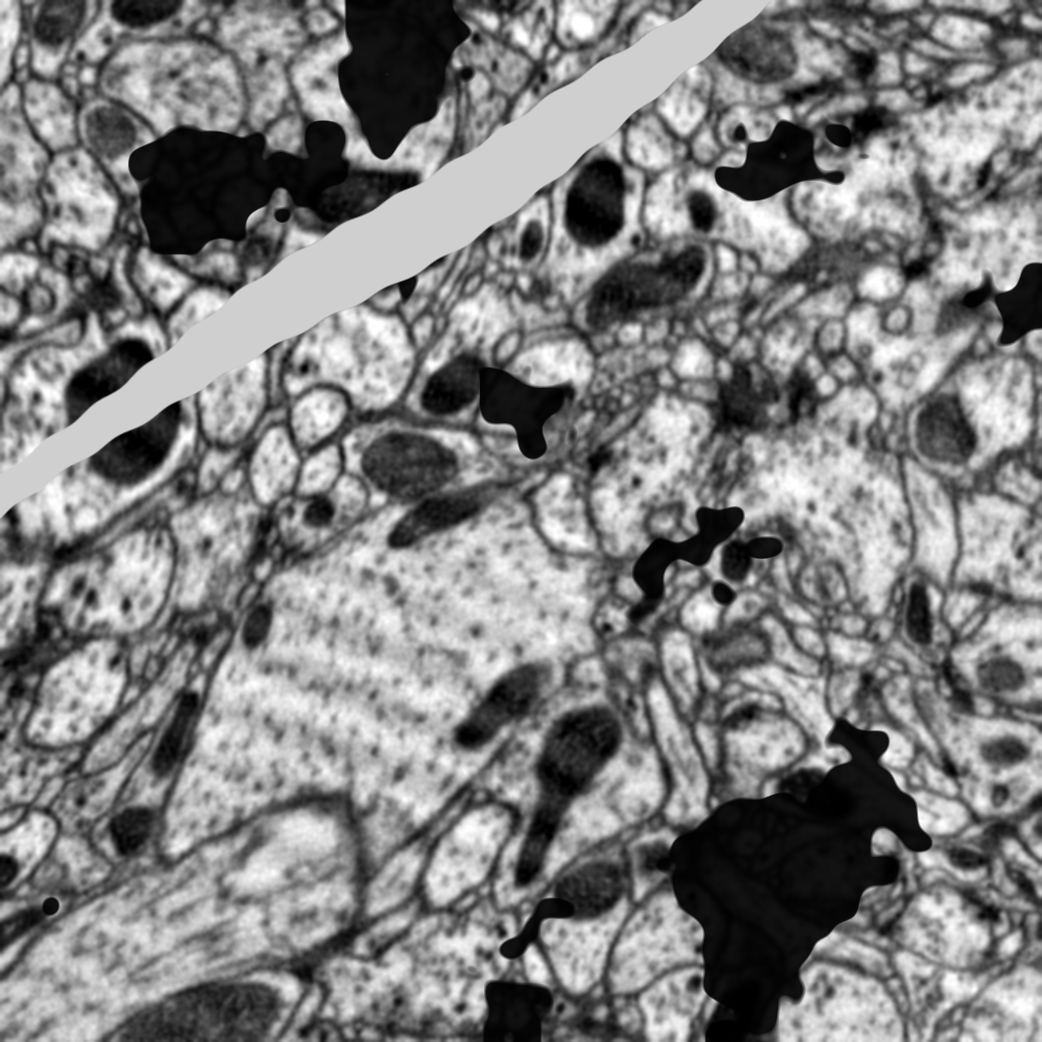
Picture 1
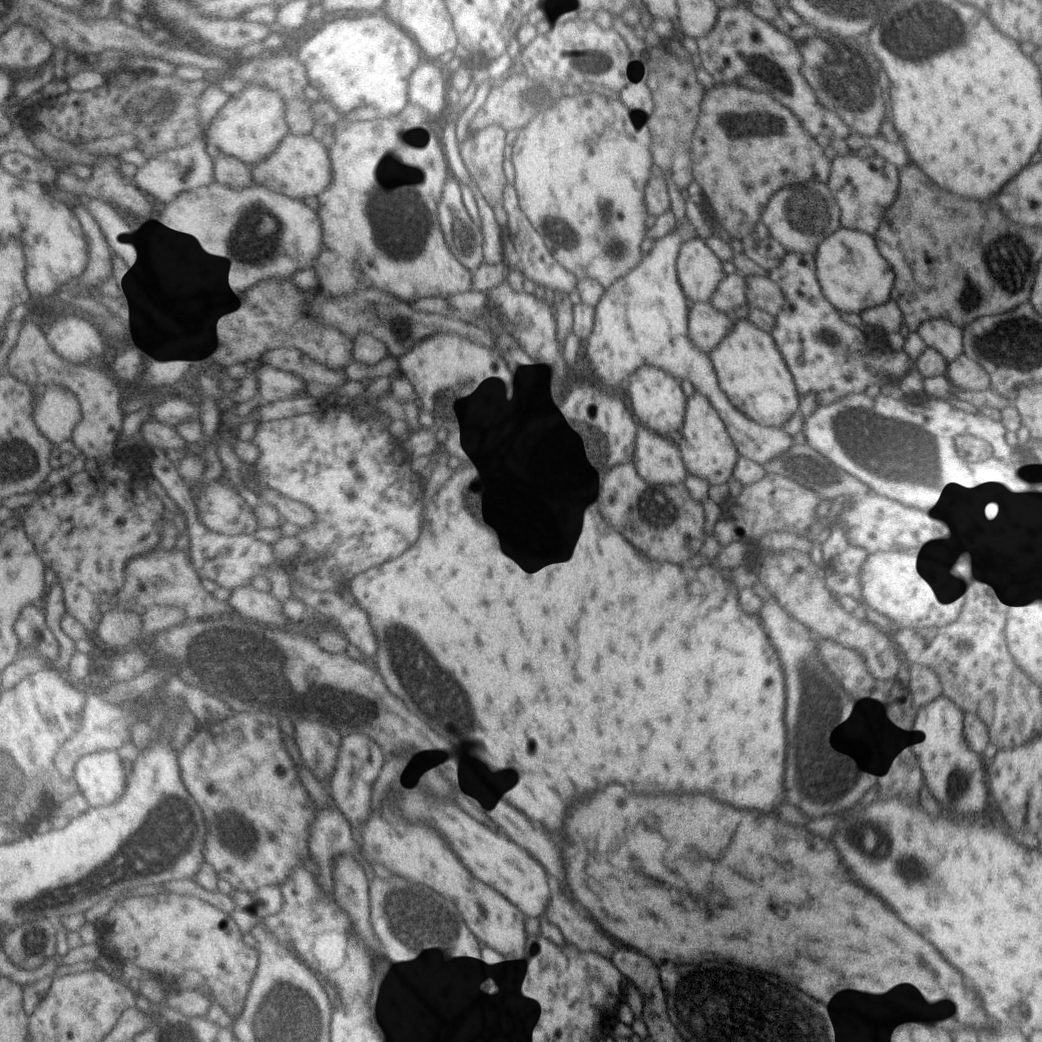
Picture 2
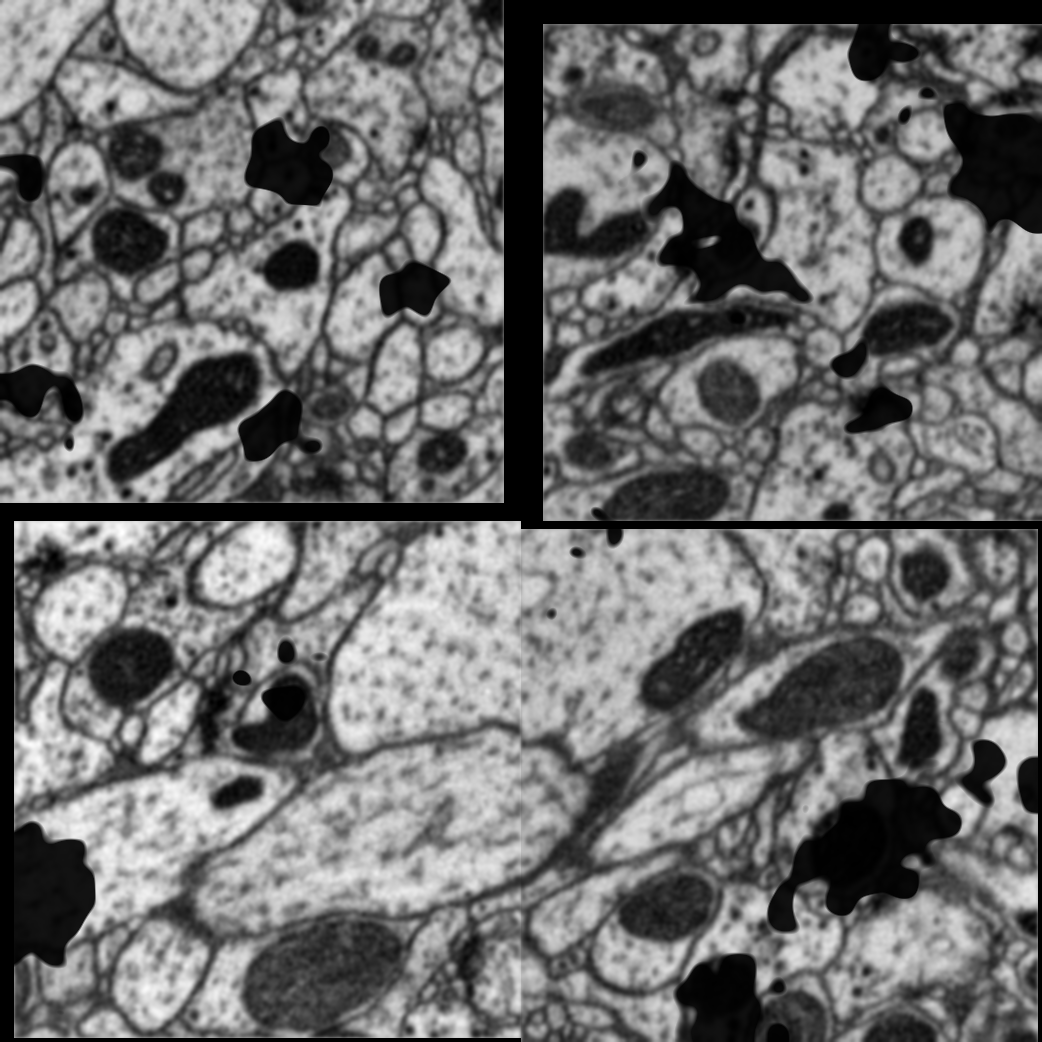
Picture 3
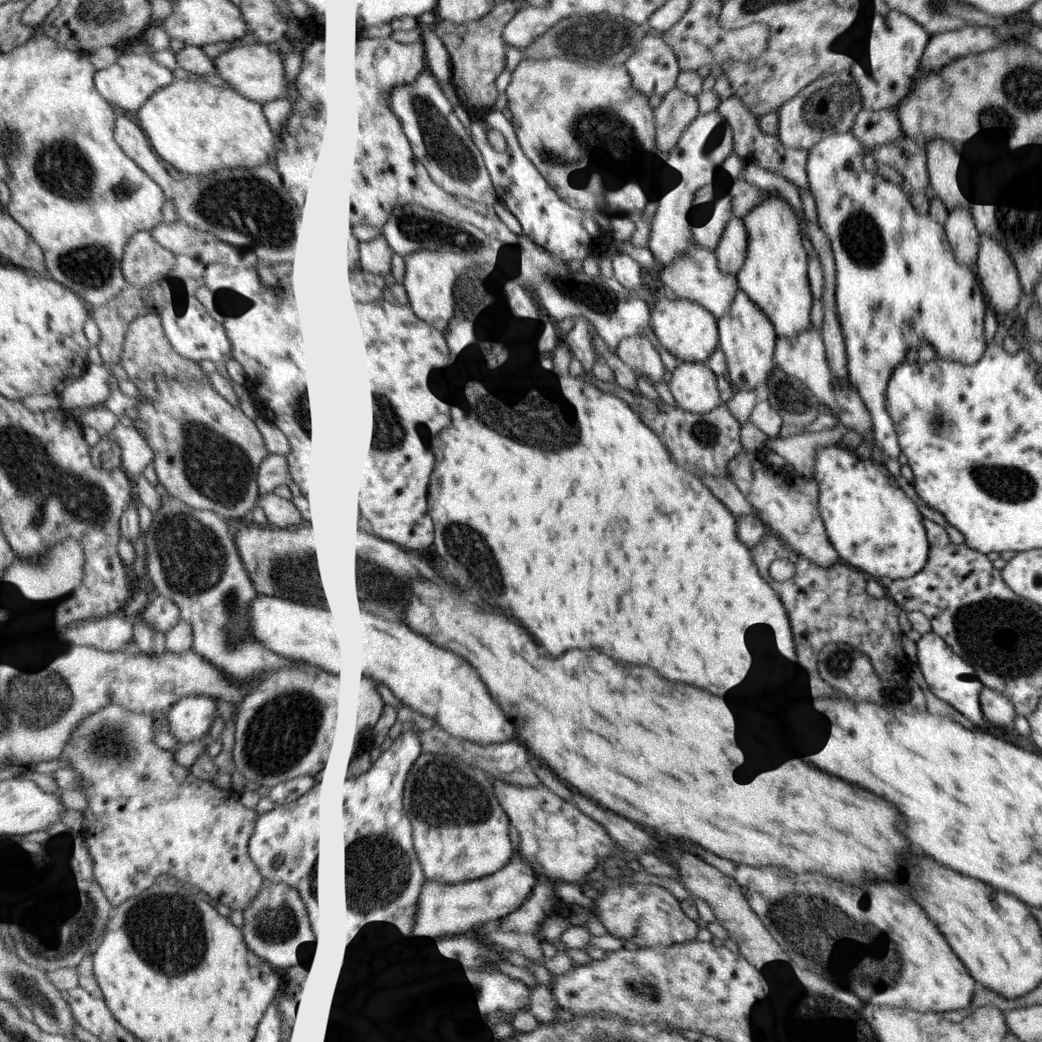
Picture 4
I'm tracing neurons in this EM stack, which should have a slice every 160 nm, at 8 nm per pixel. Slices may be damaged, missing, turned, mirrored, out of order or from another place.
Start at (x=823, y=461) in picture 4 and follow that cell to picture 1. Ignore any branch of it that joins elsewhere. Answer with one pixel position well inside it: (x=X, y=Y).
(x=79, y=697)

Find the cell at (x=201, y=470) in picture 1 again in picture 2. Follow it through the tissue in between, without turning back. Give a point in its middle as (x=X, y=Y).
(x=643, y=318)

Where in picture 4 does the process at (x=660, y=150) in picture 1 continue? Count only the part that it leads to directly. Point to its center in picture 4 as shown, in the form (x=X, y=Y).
(x=250, y=69)

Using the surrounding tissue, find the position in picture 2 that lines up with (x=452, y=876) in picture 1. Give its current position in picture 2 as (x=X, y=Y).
(x=543, y=897)

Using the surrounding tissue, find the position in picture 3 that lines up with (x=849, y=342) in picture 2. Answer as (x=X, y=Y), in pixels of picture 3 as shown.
(x=276, y=266)

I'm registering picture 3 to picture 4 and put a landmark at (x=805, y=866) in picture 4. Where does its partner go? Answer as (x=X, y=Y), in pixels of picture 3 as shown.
(x=352, y=907)

